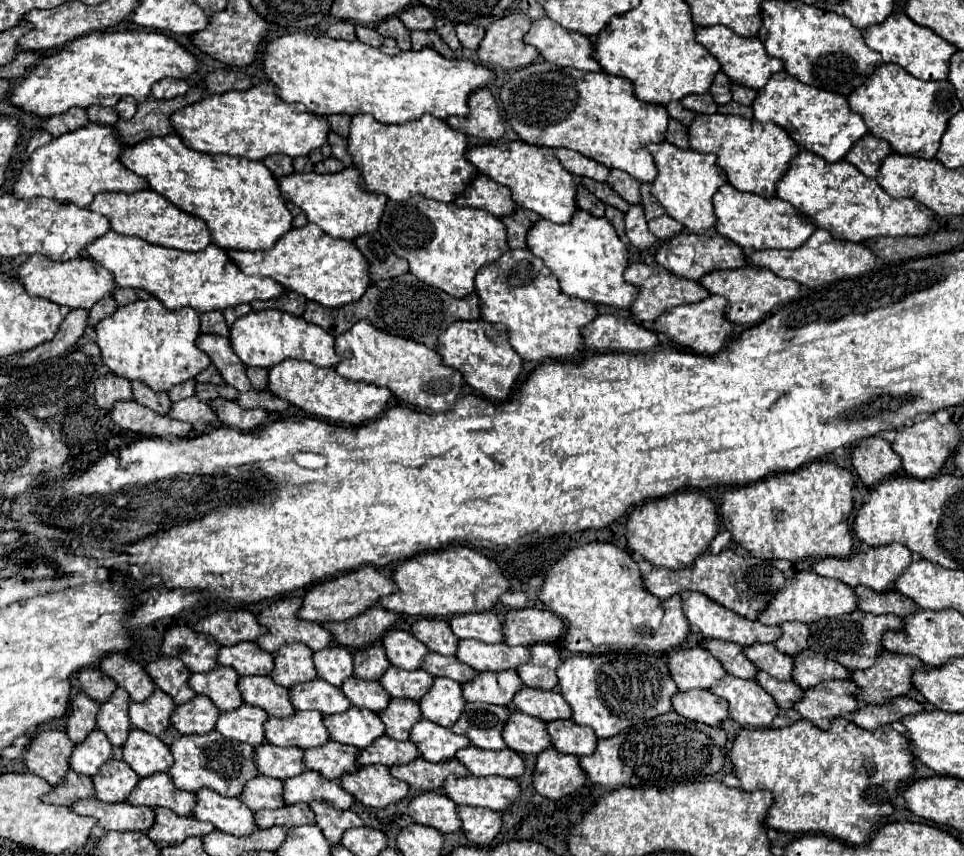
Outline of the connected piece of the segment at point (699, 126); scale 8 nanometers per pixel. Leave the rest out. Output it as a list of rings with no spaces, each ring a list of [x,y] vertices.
[[[696,115],[688,125],[688,141],[690,149],[700,153],[714,153],[718,157],[718,165],[724,169],[728,183],[746,193],[756,193],[760,197],[774,197],[776,181],[788,171],[788,163],[800,147],[772,123],[758,123],[744,119],[740,115]]]

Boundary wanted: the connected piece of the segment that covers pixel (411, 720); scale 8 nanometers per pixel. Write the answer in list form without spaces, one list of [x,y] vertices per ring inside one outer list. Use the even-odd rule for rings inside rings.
[[[392,699],[386,709],[378,711],[378,715],[386,725],[386,735],[396,741],[408,739],[410,727],[422,719],[418,703],[412,699]]]

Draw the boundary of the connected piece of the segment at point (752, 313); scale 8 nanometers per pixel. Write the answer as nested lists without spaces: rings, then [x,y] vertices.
[[[742,267],[742,269],[734,269],[734,271],[712,271],[704,277],[700,277],[698,281],[710,295],[720,295],[726,299],[724,315],[734,325],[760,323],[762,319],[766,319],[770,315],[770,311],[776,305],[788,303],[800,291],[798,283],[794,283],[790,279],[780,279],[780,277],[772,275],[772,271],[756,269],[756,267]]]

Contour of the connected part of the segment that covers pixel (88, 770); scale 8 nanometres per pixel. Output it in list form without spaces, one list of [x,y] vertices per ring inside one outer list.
[[[94,729],[92,733],[88,733],[88,737],[82,743],[74,747],[72,757],[68,759],[68,765],[76,773],[92,775],[110,757],[112,757],[112,745],[108,745],[108,739],[104,737],[104,733]]]

